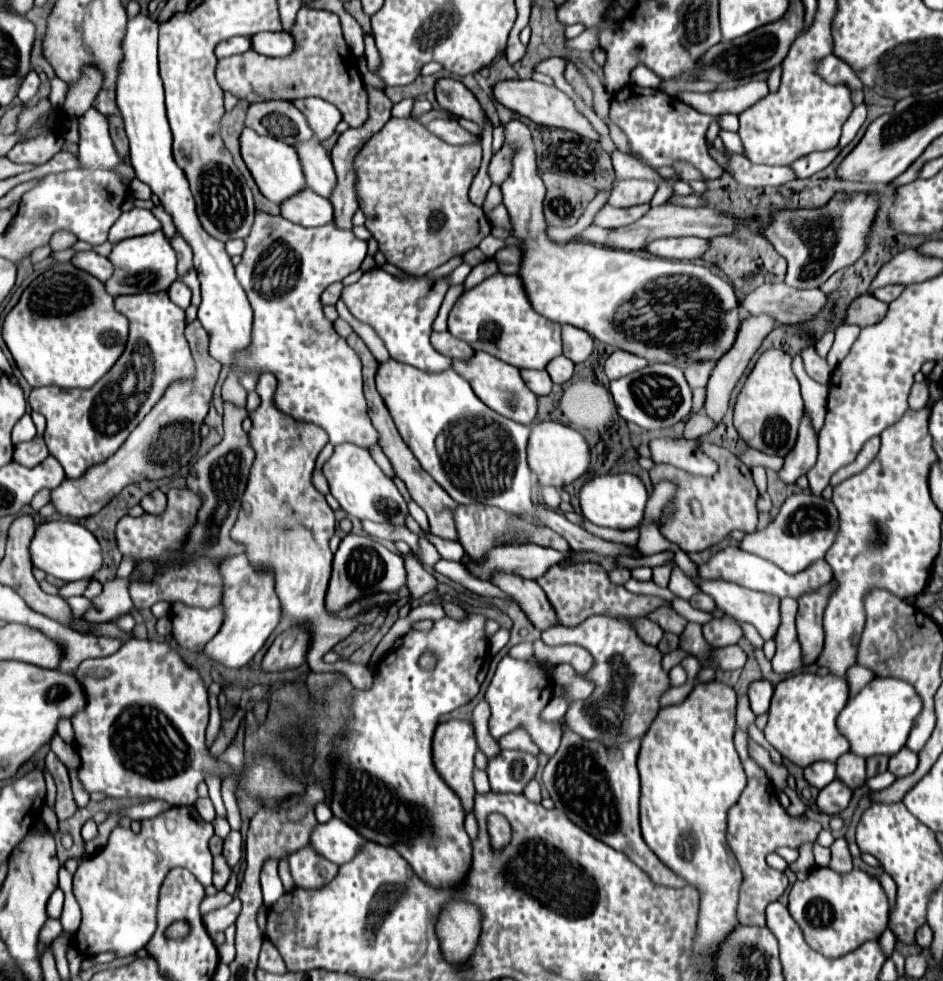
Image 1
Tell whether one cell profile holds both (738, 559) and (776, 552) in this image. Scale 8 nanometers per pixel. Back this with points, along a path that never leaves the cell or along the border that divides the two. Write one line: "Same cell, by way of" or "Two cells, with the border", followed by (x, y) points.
Two cells, with the border (737, 545), (739, 548), (751, 552), (751, 554), (756, 554), (761, 558), (765, 558), (765, 560), (774, 562), (779, 568), (793, 575)

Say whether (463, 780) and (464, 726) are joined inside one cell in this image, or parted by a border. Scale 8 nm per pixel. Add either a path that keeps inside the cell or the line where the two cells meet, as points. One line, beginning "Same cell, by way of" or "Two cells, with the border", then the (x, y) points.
Same cell, by way of (460, 752)

